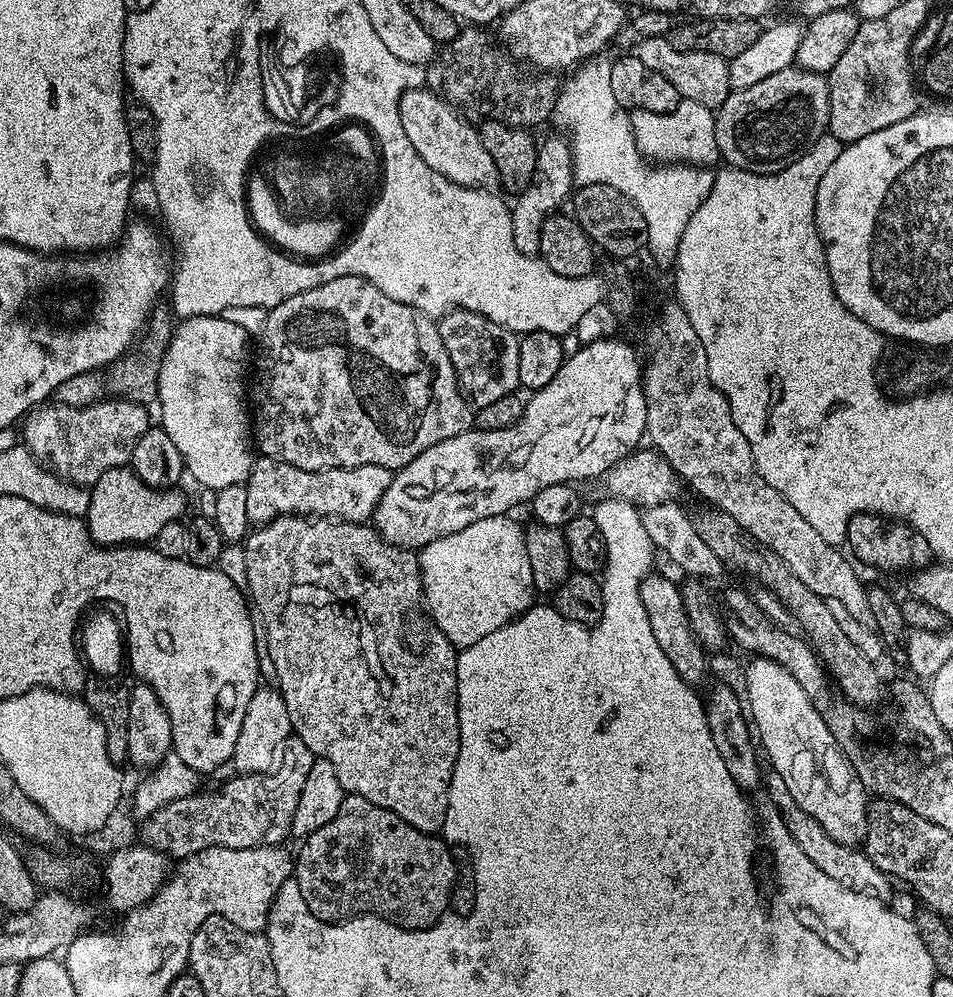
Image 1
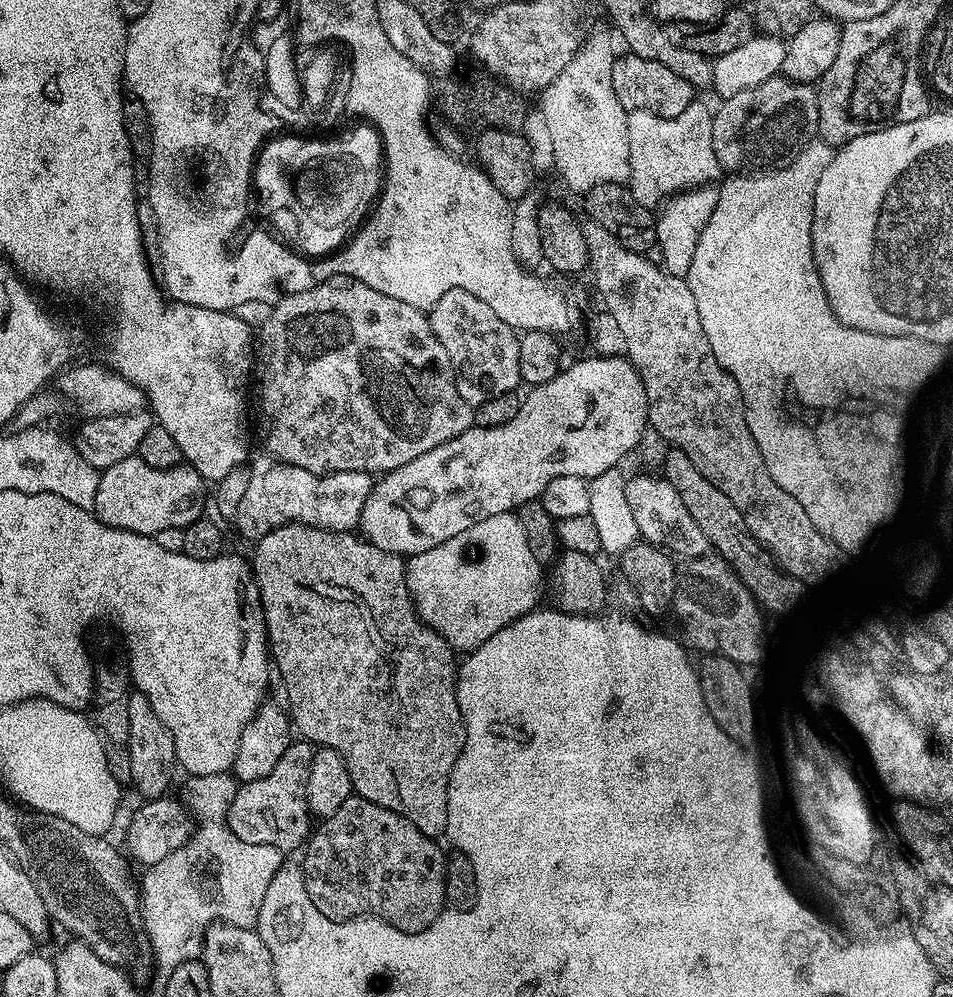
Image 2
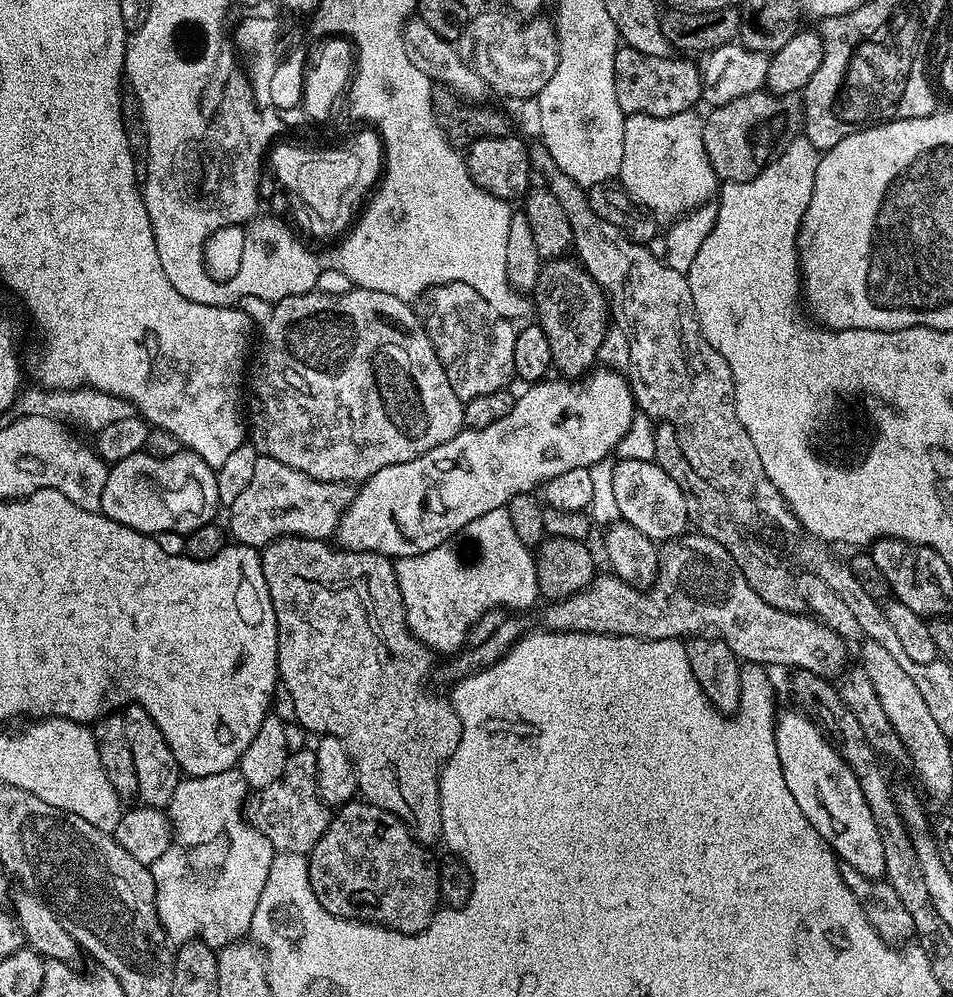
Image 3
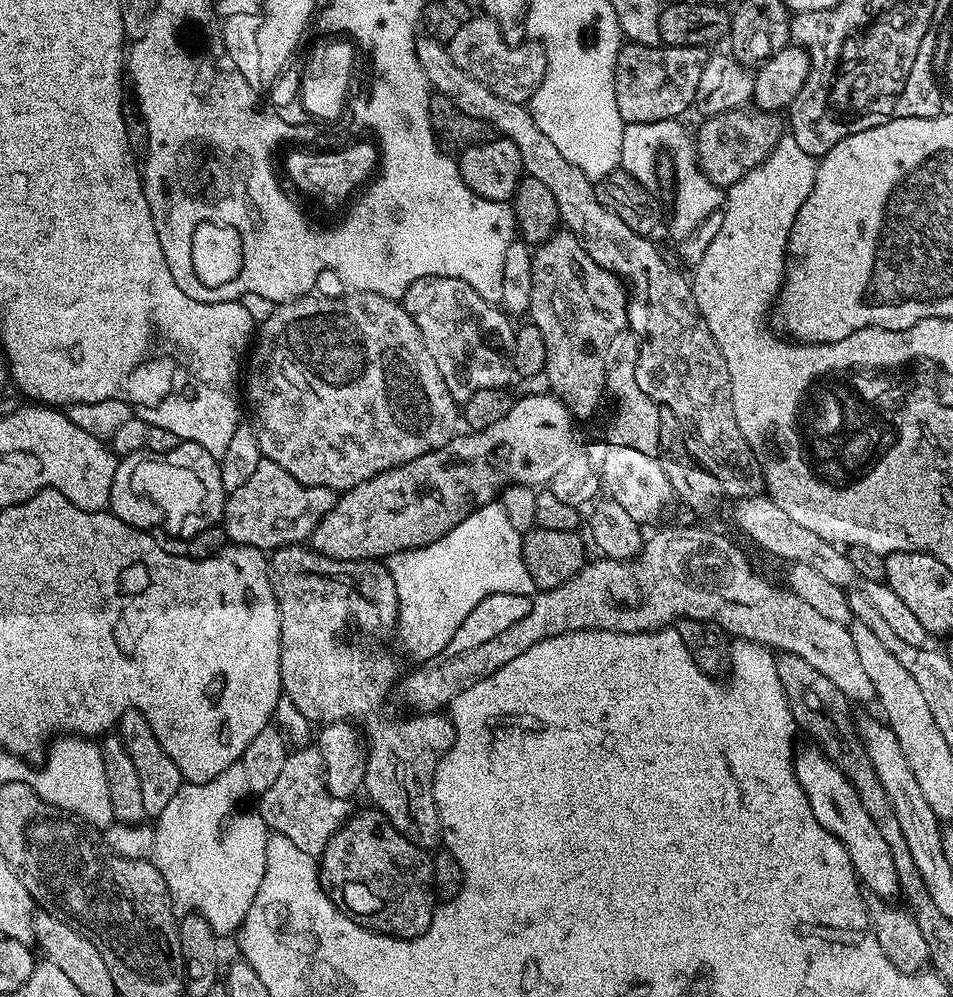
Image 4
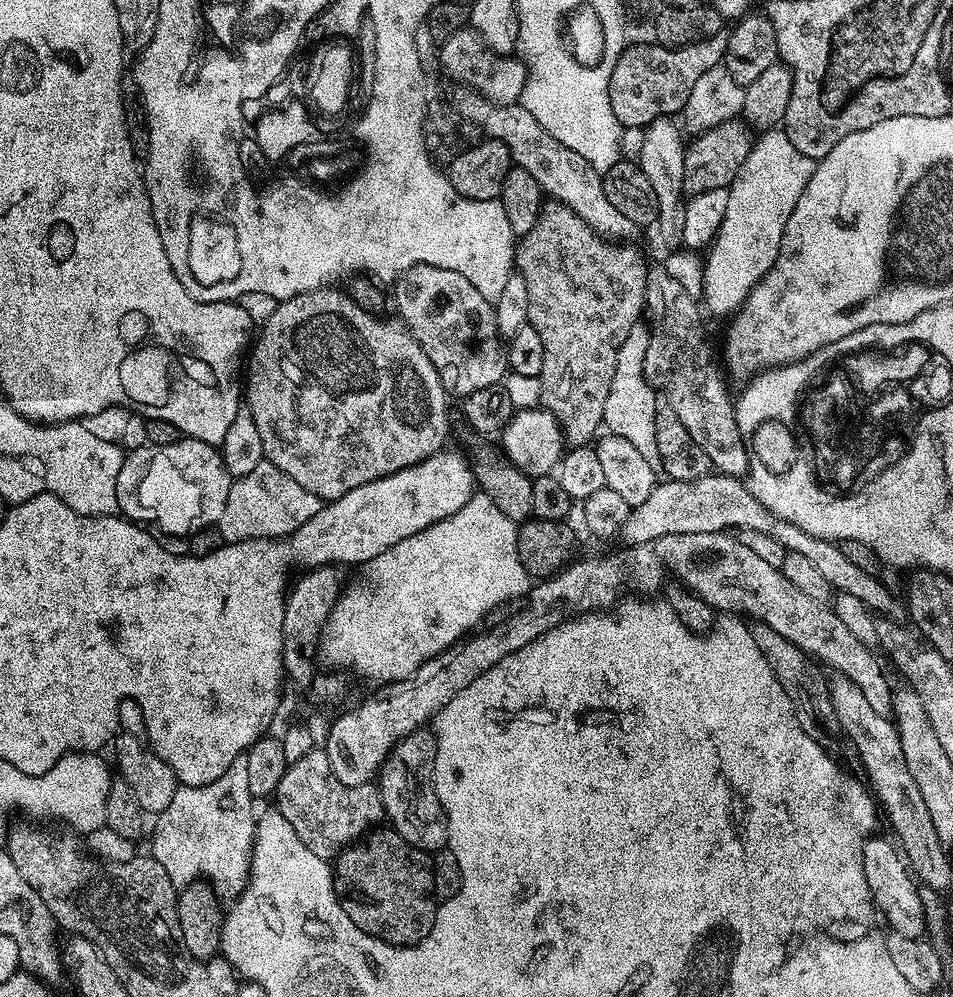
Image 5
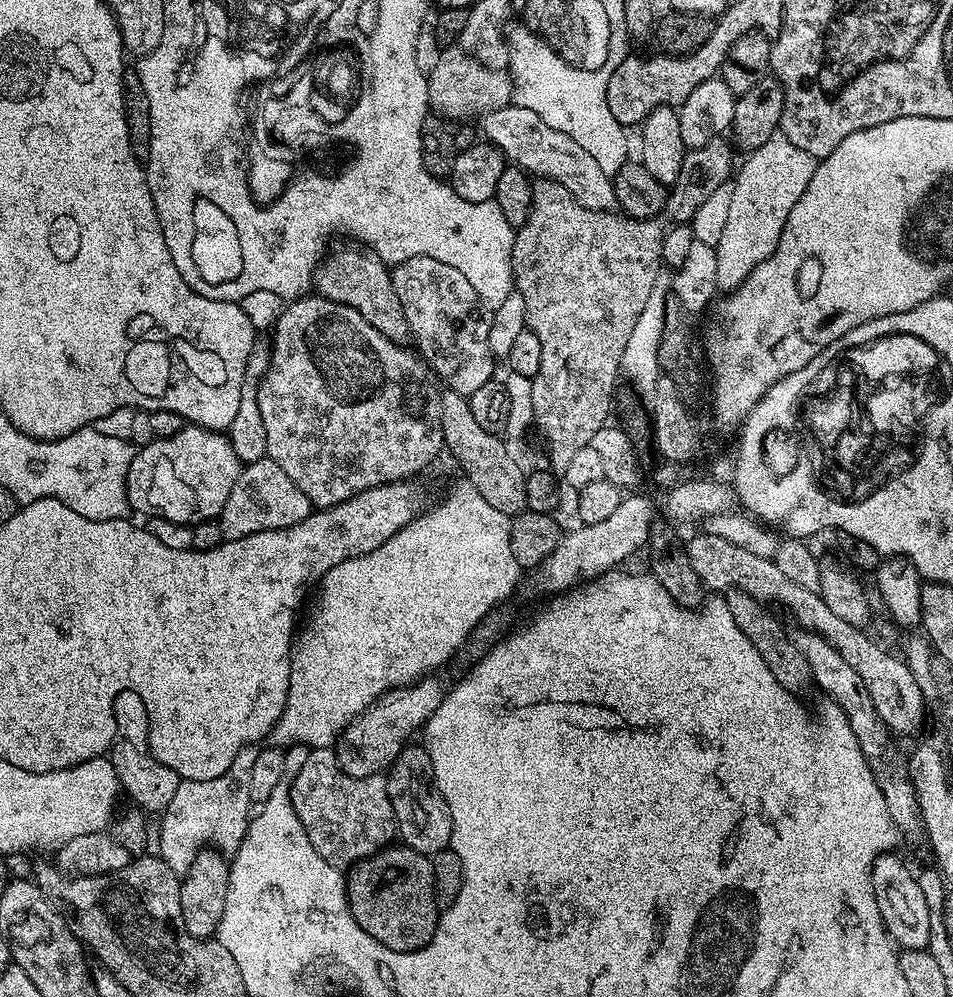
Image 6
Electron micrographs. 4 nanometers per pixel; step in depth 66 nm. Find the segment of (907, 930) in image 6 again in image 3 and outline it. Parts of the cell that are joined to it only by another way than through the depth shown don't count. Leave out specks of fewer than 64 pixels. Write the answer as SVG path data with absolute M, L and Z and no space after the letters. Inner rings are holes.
M781 711L776 718L776 745L782 762L782 778L786 778L786 787L794 794L794 802L798 802L802 814L806 814L806 822L818 830L820 837L847 867L871 880L881 879L886 870L886 858L882 855L878 826L874 826L870 806L866 806L866 798L862 798L858 778L854 778L850 766L836 753L831 739L803 712Z

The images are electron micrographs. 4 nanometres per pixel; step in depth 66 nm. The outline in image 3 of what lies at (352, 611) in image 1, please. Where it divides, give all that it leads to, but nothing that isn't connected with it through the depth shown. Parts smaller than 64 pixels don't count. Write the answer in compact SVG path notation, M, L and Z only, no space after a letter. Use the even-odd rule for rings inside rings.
M281 536L280 539L267 544L260 552L260 561L262 562L262 574L266 578L266 586L268 593L272 599L274 606L274 618L276 619L276 629L278 630L278 670L280 671L278 680L288 691L288 696L292 699L292 712L296 715L296 720L308 732L316 732L317 737L333 736L343 742L344 747L348 749L348 759L352 761L352 766L356 770L356 787L359 795L363 797L367 803L377 804L382 810L390 810L390 814L394 814L403 822L412 832L412 835L425 846L432 846L432 843L441 839L440 831L442 830L442 810L440 809L440 770L445 760L454 754L454 750L458 746L458 742L462 738L462 722L458 718L458 714L454 710L451 699L447 695L439 696L436 692L428 692L428 679L432 676L432 656L433 649L426 647L421 640L416 637L410 629L408 629L408 619L406 618L406 610L402 602L402 590L398 586L398 578L396 577L396 565L389 557L378 554L377 552L350 552L339 546L333 546L328 540L311 540L305 536Z

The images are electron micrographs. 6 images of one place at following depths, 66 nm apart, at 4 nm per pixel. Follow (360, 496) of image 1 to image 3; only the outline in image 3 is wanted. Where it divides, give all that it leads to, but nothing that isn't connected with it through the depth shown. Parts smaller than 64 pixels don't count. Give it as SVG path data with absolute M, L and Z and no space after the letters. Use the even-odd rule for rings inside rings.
M257 455L254 462L254 474L246 490L242 490L239 498L234 498L232 504L227 505L227 531L231 539L237 544L245 544L251 548L262 550L267 544L273 544L281 536L305 536L311 540L328 540L335 533L342 514L350 506L354 495L351 484L335 484L322 482L302 474L302 470L294 470L294 466L286 466L286 462L278 462L278 458Z

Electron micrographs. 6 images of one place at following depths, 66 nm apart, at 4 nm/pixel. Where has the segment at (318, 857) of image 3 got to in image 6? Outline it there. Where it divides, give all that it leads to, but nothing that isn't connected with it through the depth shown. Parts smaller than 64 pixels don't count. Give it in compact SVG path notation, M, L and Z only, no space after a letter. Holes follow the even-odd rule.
M389 846L373 856L360 860L347 873L348 909L354 914L358 926L370 934L382 946L395 952L416 952L424 948L434 938L434 930L440 921L441 905L436 902L436 883L434 882L434 866L425 853L407 846Z

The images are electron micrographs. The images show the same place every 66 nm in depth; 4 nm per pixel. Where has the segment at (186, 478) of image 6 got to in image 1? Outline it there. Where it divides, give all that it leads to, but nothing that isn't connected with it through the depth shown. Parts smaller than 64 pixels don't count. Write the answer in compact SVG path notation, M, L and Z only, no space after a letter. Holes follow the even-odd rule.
M131 467L106 470L90 488L90 506L86 523L88 533L98 544L105 546L144 546L155 541L158 530L166 522L183 517L184 496L180 490L159 490L143 484Z

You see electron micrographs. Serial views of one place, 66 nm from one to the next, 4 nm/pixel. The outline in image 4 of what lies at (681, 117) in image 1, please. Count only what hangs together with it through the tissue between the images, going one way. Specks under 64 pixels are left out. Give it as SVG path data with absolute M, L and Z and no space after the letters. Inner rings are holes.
M679 119L663 120L662 122L638 122L637 124L625 124L622 130L622 154L620 155L620 168L626 174L630 174L638 181L639 184L645 187L651 187L652 182L656 182L658 178L658 159L656 155L659 154L660 148L665 148L668 151L667 159L670 161L673 171L673 181L676 188L674 190L674 200L672 202L672 216L670 218L670 234L675 239L675 243L684 242L685 239L693 235L695 229L712 215L716 210L723 207L724 197L726 195L725 189L718 187L716 184L704 178L702 170L696 161L696 145L694 143L694 136L691 131L680 125Z

